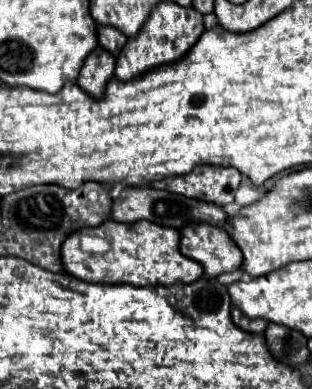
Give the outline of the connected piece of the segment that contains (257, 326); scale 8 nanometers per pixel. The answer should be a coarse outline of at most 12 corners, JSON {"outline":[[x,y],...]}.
{"outline":[[246,317],[234,321],[242,331],[264,333],[266,321],[246,321]]}

